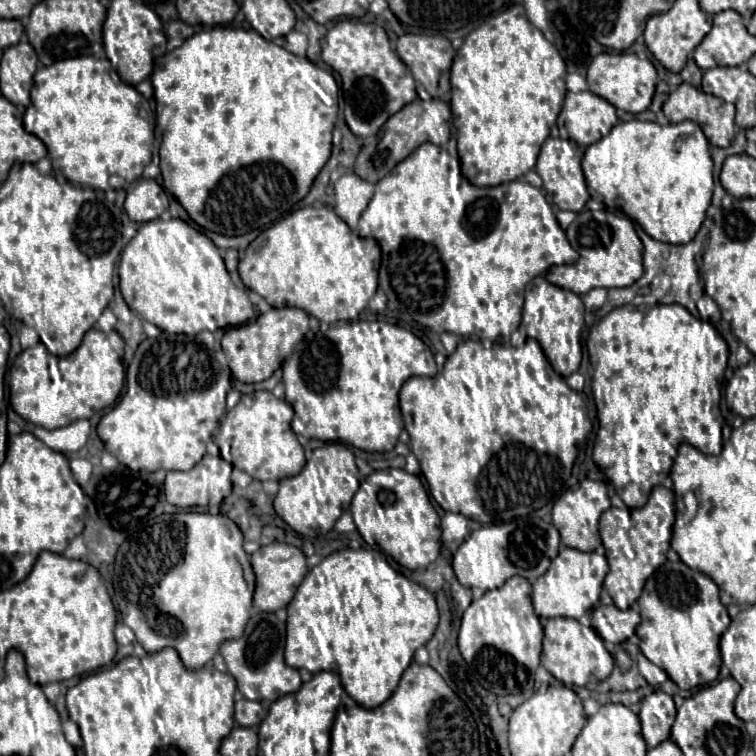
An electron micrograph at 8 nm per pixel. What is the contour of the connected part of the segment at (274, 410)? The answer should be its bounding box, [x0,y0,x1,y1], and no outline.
[214,392,304,480]

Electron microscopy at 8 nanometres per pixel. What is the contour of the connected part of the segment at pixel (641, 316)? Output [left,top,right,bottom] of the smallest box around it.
[586,304,728,508]

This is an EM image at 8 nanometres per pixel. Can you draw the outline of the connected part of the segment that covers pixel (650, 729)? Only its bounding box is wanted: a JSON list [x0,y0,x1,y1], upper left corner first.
[640,692,676,748]

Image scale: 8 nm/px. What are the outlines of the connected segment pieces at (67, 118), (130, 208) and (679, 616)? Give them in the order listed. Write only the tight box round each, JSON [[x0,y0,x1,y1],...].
[[24,56,153,190],[124,180,168,222],[636,562,730,690]]

